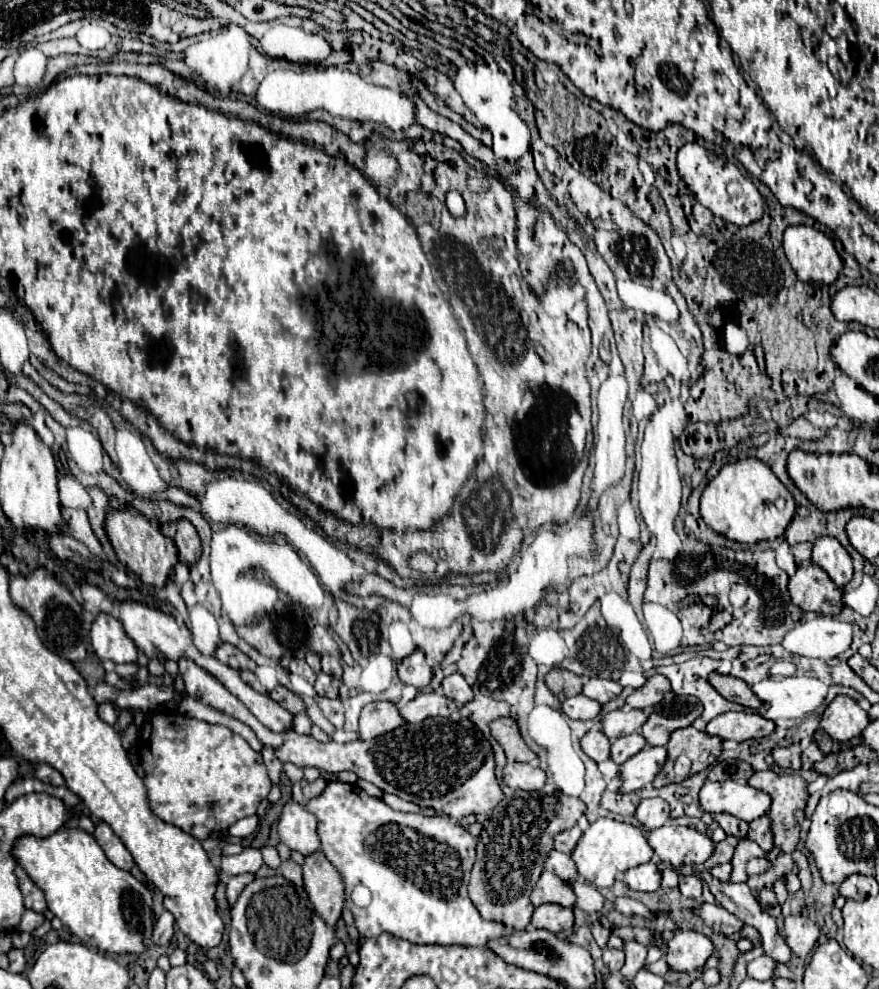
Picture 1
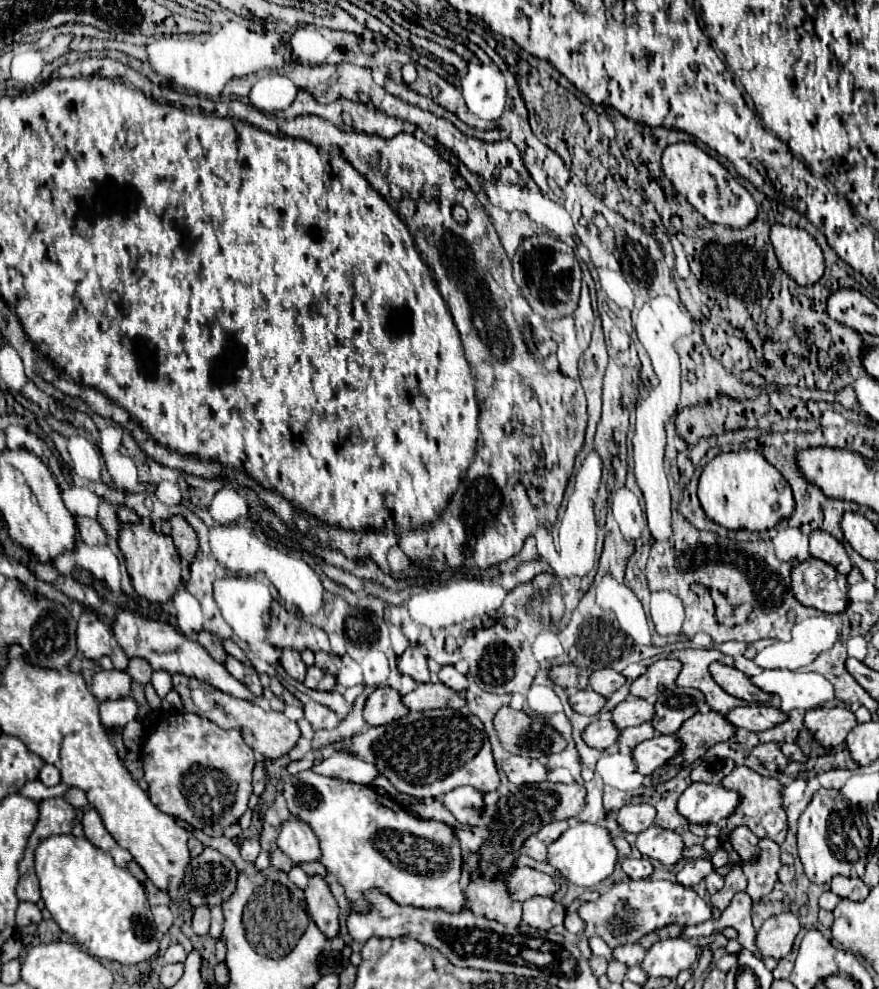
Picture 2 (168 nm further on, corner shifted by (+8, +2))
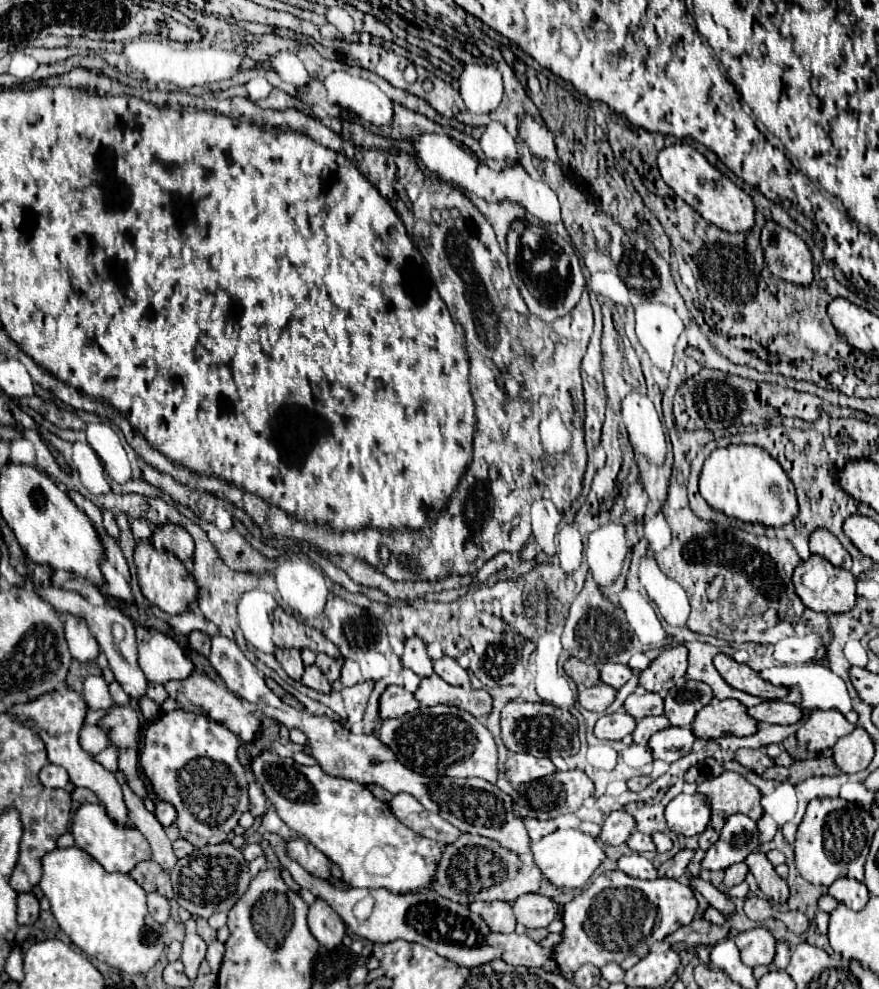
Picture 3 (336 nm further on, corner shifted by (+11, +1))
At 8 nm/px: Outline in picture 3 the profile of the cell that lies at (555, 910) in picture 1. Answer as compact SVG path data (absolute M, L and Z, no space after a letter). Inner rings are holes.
M529 893L529 895L521 895L513 903L513 911L517 923L525 925L527 929L537 929L537 927L547 927L555 919L557 903L545 895Z

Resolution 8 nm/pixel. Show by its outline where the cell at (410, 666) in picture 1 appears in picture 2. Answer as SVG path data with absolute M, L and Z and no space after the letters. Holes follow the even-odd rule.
M408 646L406 652L398 658L398 672L410 676L416 682L428 682L430 680L426 656L416 646Z

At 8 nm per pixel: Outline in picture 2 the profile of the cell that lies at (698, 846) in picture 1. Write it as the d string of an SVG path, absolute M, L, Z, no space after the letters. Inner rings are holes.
M650 826L648 830L640 832L636 836L636 848L640 850L640 854L658 860L664 866L674 866L684 858L682 836L674 830L666 830L660 826Z

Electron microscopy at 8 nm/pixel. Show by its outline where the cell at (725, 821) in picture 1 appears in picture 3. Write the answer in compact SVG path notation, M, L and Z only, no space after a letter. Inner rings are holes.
M753 853L745 859L745 863L749 865L751 873L755 875L761 891L767 895L769 901L773 903L785 903L789 899L789 885L785 879L777 877L773 865L767 861L767 857L763 853Z

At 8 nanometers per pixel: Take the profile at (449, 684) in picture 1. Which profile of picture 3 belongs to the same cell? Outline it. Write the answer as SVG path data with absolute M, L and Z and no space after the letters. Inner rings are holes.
M441 657L439 661L435 661L435 671L441 679L445 679L451 685L469 687L469 683L471 683L467 671L453 657Z

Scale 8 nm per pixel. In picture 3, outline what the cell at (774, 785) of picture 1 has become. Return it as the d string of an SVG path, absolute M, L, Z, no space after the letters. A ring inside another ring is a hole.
M723 771L719 777L707 778L697 785L697 793L707 797L707 805L711 809L711 827L715 831L721 831L725 825L725 815L739 811L753 819L763 815L759 803L761 793L735 771Z

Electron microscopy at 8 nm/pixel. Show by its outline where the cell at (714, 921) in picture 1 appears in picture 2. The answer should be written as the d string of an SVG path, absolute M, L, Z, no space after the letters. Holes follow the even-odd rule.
M628 880L612 884L596 902L586 902L578 914L586 920L584 936L598 934L610 948L624 942L638 942L644 934L662 928L666 924L696 926L712 918L712 906L708 906L692 888L680 886L668 880Z

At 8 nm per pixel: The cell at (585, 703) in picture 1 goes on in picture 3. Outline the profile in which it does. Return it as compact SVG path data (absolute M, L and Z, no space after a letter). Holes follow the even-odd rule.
M599 683L595 687L587 687L579 691L579 703L589 709L589 711L597 711L603 713L613 701L615 701L617 691L605 683Z

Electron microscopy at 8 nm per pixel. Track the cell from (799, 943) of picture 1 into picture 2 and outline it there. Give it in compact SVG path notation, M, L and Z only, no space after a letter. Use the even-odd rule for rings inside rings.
M792 912L776 914L768 918L756 934L756 946L760 948L762 956L772 956L782 960L790 954L794 946L794 938L800 932L800 920Z

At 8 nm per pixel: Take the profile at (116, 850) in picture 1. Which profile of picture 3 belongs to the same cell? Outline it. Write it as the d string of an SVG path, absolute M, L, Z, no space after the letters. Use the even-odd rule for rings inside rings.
M85 803L75 811L71 833L75 837L75 845L99 861L107 873L129 875L137 863L151 859L151 847L143 833L129 823L117 823L107 815L105 807L97 803Z

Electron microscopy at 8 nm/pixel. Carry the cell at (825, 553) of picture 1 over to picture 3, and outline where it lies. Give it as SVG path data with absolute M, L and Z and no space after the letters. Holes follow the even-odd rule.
M827 529L813 531L813 535L809 537L809 549L811 549L811 553L821 555L827 561L831 561L835 567L851 569L851 555L839 543L839 539L833 533L829 533Z

